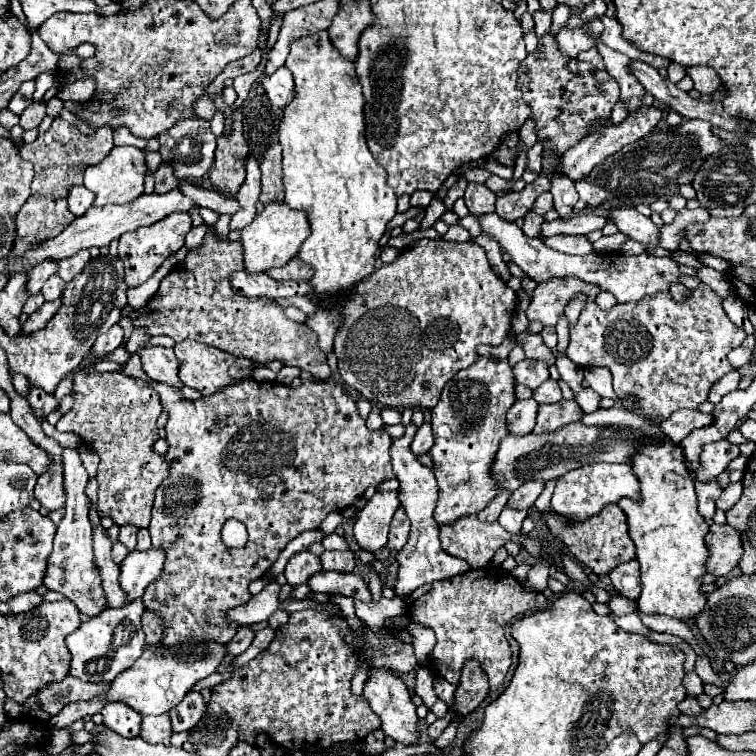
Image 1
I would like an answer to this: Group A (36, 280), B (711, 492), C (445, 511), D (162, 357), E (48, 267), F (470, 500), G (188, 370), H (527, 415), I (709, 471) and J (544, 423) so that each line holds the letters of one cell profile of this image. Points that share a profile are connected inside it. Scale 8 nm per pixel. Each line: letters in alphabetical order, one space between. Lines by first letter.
A E
B
C F
D
G
H
I
J

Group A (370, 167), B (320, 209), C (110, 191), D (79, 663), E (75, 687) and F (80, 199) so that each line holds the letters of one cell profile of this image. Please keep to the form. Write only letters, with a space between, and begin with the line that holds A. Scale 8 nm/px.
A B
C
D
E
F

